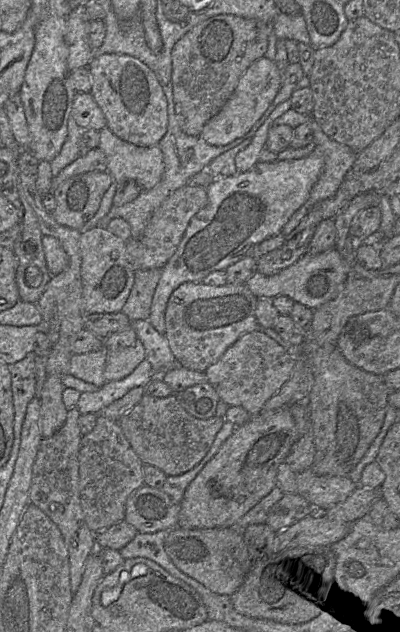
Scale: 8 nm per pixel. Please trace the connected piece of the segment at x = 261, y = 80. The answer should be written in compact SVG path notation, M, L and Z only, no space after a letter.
M263 56L253 62L240 77L231 97L203 127L200 136L210 145L222 146L246 134L266 112L282 86L276 63Z

